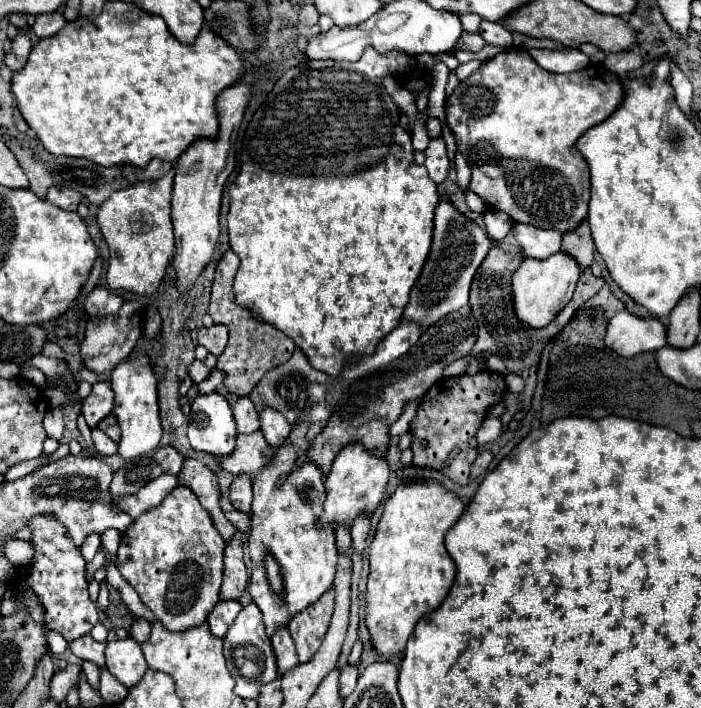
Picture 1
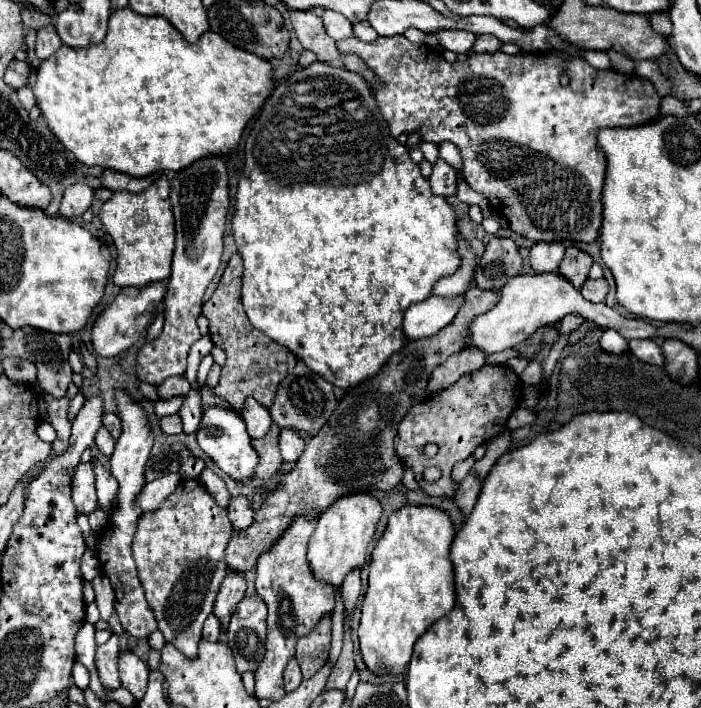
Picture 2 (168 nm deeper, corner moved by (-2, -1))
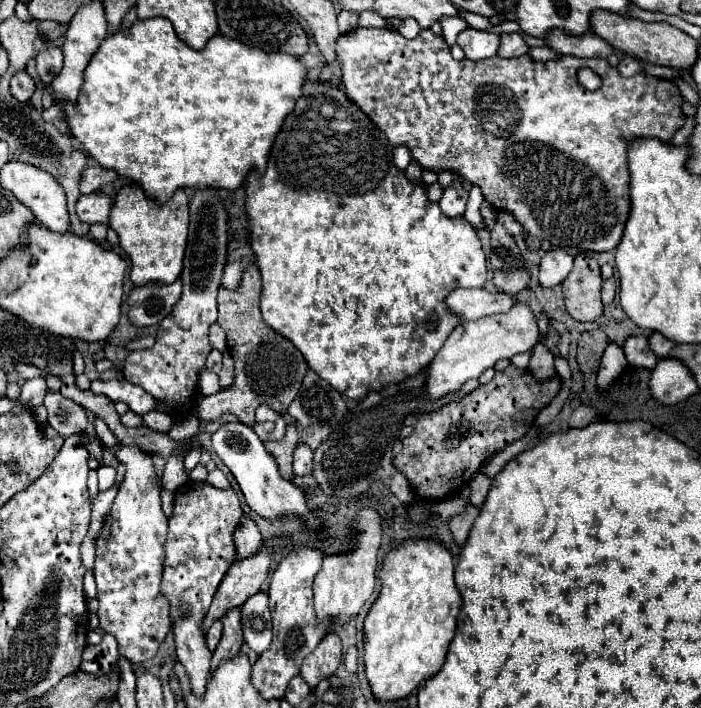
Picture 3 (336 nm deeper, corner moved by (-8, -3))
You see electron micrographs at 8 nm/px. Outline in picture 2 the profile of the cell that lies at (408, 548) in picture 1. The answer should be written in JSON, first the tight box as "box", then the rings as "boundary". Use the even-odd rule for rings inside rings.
{"box":[358,507,454,675],"boundary":[[[402,507],[388,519],[388,527],[372,551],[370,581],[362,601],[362,617],[358,625],[360,653],[372,673],[384,671],[392,675],[402,675],[410,663],[416,639],[424,635],[438,619],[442,619],[454,609],[454,569],[448,557],[452,539],[452,521],[444,511],[436,507]]]}

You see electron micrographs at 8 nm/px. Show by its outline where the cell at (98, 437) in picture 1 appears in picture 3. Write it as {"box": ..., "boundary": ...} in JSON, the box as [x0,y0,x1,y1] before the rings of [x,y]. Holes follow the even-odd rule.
{"box":[96,419,118,447],"boundary":[[[96,419],[96,433],[98,433],[98,437],[100,437],[100,441],[102,441],[102,445],[104,447],[116,447],[118,445],[118,441],[116,441],[116,437],[114,437],[114,433],[106,427],[106,423],[102,423],[100,419]]]}

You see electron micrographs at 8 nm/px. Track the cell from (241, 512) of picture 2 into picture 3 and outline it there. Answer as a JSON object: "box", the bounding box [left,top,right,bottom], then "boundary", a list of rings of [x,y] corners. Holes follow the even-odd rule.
{"box":[234,515,264,557],"boundary":[[[242,515],[242,521],[238,523],[234,533],[234,543],[236,543],[238,557],[254,555],[254,551],[264,543],[258,525],[248,515]]]}

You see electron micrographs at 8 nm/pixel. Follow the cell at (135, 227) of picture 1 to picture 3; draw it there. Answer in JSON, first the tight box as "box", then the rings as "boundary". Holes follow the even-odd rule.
{"box":[110,185,188,285],"boundary":[[[138,185],[122,187],[110,211],[110,227],[118,233],[120,247],[132,261],[130,281],[134,285],[150,281],[174,283],[180,277],[188,239],[188,197],[184,189],[178,189],[166,203],[158,203]]]}

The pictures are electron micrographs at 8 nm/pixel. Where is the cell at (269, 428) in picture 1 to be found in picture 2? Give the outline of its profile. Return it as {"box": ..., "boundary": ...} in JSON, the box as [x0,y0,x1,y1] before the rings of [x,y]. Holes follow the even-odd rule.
{"box":[280,429,306,463],"boundary":[[[284,429],[280,433],[280,451],[282,451],[284,461],[292,461],[294,463],[296,459],[300,459],[304,447],[306,447],[306,443],[304,443],[304,439],[296,431]]]}

